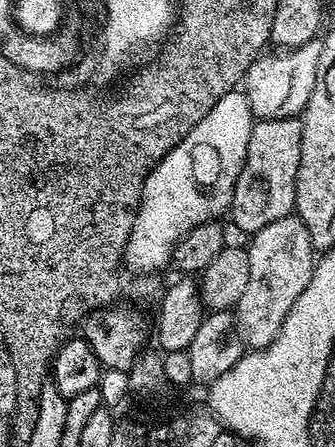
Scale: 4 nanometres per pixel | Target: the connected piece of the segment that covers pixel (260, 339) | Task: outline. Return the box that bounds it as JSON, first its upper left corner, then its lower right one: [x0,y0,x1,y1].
[236,213,316,349]

